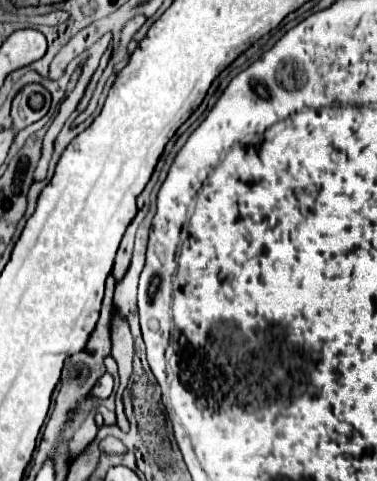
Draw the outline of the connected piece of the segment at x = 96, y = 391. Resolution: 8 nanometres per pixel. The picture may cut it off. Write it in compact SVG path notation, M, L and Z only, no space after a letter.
M105 373L105 375L93 385L93 389L89 391L89 395L91 395L91 397L97 397L97 399L107 399L107 397L111 395L111 391L113 391L113 377L111 377L109 373Z

